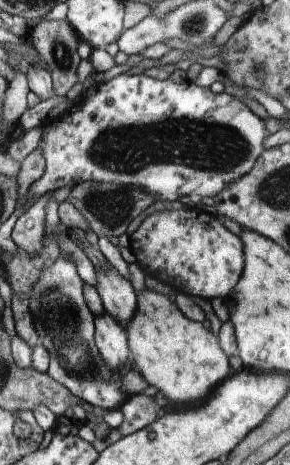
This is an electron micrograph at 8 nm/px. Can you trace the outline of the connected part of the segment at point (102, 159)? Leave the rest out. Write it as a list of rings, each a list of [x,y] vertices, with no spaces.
[[[121,73],[109,81],[97,84],[94,90],[95,94],[80,98],[79,108],[76,111],[65,113],[65,116],[51,129],[43,128],[40,147],[43,148],[43,154],[45,154],[46,171],[37,182],[33,182],[29,194],[21,202],[17,201],[17,208],[23,207],[32,197],[41,200],[41,198],[51,195],[52,192],[59,188],[64,186],[73,187],[74,183],[78,184],[79,182],[104,182],[107,184],[139,186],[139,188],[143,188],[143,192],[146,192],[147,195],[151,194],[155,198],[155,202],[175,201],[181,196],[189,196],[189,194],[199,194],[201,198],[219,196],[219,194],[223,194],[223,190],[227,190],[227,186],[231,186],[231,182],[239,182],[239,178],[245,178],[255,168],[255,162],[259,162],[259,158],[265,152],[263,140],[267,137],[268,132],[265,129],[263,120],[257,114],[251,112],[249,106],[239,98],[221,92],[217,87],[198,86],[195,82],[188,80],[158,80],[143,74],[129,75],[128,73]]]

